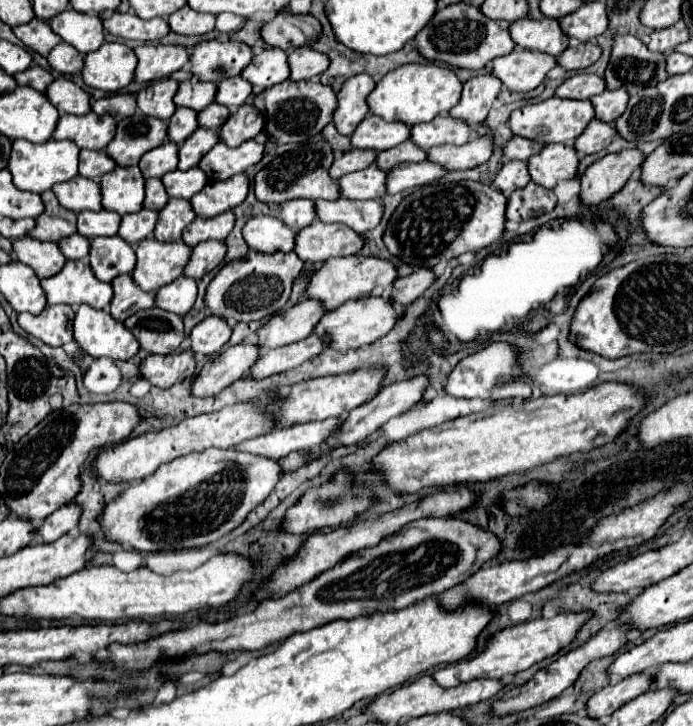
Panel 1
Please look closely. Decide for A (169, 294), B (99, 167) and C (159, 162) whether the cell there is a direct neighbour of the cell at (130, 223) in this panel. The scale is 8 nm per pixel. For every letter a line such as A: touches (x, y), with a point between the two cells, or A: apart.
A: apart
B: apart
C: apart

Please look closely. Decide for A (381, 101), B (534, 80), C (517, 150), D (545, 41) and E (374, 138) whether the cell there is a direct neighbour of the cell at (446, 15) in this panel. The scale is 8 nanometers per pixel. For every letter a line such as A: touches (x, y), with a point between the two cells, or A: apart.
A: touches (441, 64)
B: touches (502, 55)
C: apart
D: touches (509, 35)
E: apart

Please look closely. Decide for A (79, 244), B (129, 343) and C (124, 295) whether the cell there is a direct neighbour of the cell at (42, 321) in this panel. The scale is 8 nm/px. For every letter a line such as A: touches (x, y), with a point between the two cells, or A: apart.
A: apart
B: touches (71, 324)
C: apart

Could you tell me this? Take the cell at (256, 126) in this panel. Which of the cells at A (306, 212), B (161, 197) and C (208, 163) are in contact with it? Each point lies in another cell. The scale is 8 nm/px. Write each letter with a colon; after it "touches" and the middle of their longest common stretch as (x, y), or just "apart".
A: apart
B: apart
C: touches (234, 147)

